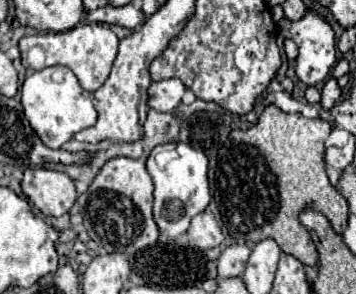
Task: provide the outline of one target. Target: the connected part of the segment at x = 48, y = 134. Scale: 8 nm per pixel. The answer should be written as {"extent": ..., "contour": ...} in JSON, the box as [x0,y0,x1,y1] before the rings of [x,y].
{"extent":[20,67,96,149],"contour":[[[46,67],[42,71],[34,71],[32,75],[26,77],[20,95],[26,119],[38,133],[40,141],[50,149],[60,149],[78,131],[92,127],[96,121],[92,93],[80,87],[76,75],[68,67]]]}

